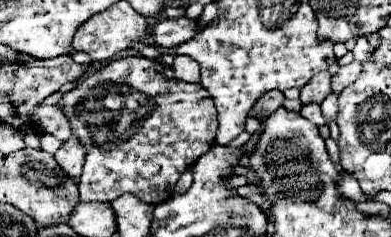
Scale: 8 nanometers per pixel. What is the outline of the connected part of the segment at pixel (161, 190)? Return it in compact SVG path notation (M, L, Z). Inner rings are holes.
M123 57L107 63L97 73L81 79L57 105L67 115L73 135L87 151L79 181L81 201L111 201L123 193L133 193L137 199L153 205L167 201L183 171L215 144L219 125L213 99L199 83L185 83L173 75L171 67L147 57ZM121 113L139 119L139 123L117 123Z

